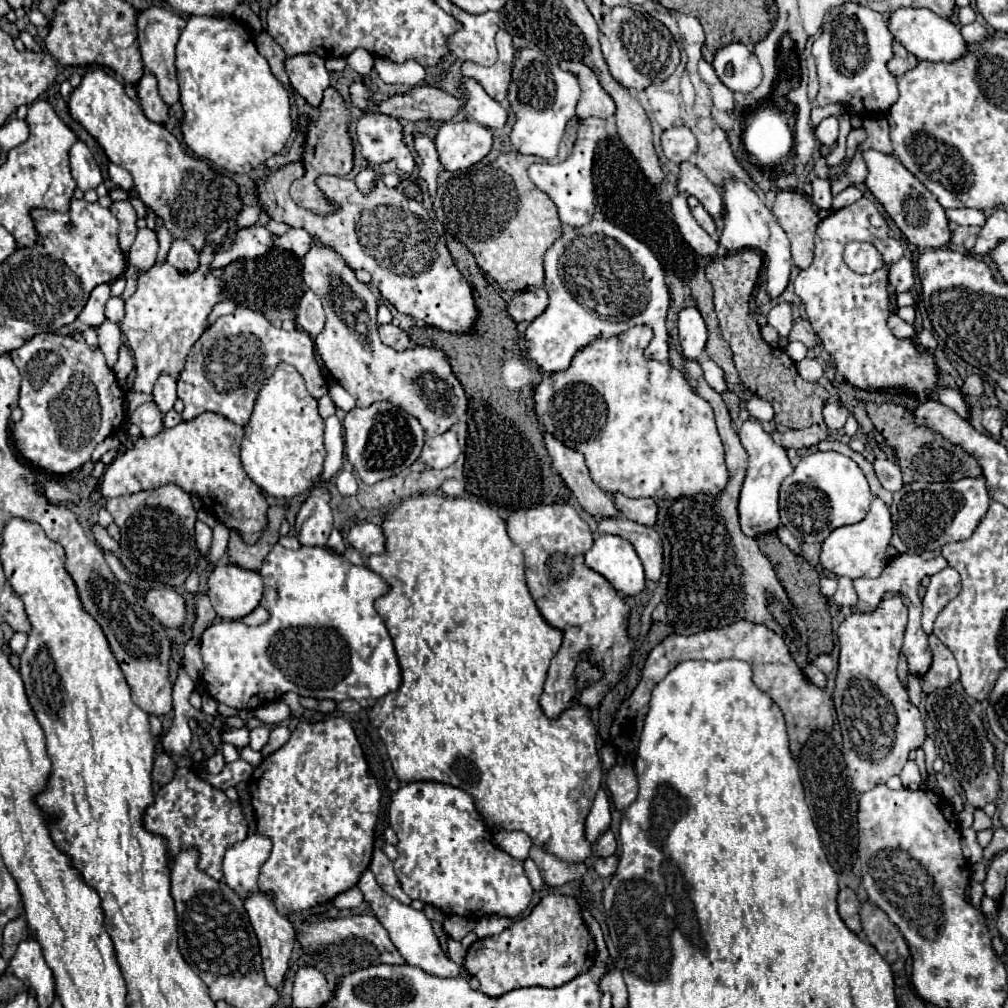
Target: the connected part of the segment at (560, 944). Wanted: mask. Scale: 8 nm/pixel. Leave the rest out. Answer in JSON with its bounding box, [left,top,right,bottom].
[465,892,595,996]

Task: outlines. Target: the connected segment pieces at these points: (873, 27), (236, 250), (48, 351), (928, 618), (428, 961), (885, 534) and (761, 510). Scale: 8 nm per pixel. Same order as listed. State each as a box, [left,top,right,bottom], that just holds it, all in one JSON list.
[[811,2,899,118],[211,224,273,268],[11,334,125,474],[923,568,961,636],[357,870,461,978],[819,498,891,580],[739,420,793,538]]

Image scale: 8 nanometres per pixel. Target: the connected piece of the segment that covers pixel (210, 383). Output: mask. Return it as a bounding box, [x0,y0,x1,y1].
[177,306,327,426]

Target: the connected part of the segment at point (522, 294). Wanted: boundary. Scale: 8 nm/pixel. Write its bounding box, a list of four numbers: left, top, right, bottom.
[507,288,547,322]

